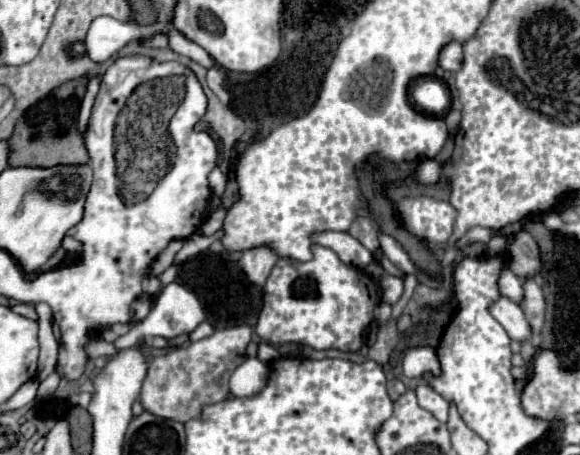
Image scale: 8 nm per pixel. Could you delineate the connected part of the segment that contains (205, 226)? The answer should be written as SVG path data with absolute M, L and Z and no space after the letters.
M217 209L215 213L209 213L209 215L203 219L199 231L201 231L203 235L215 235L215 233L221 229L221 225L223 225L225 215L227 215L227 209Z

